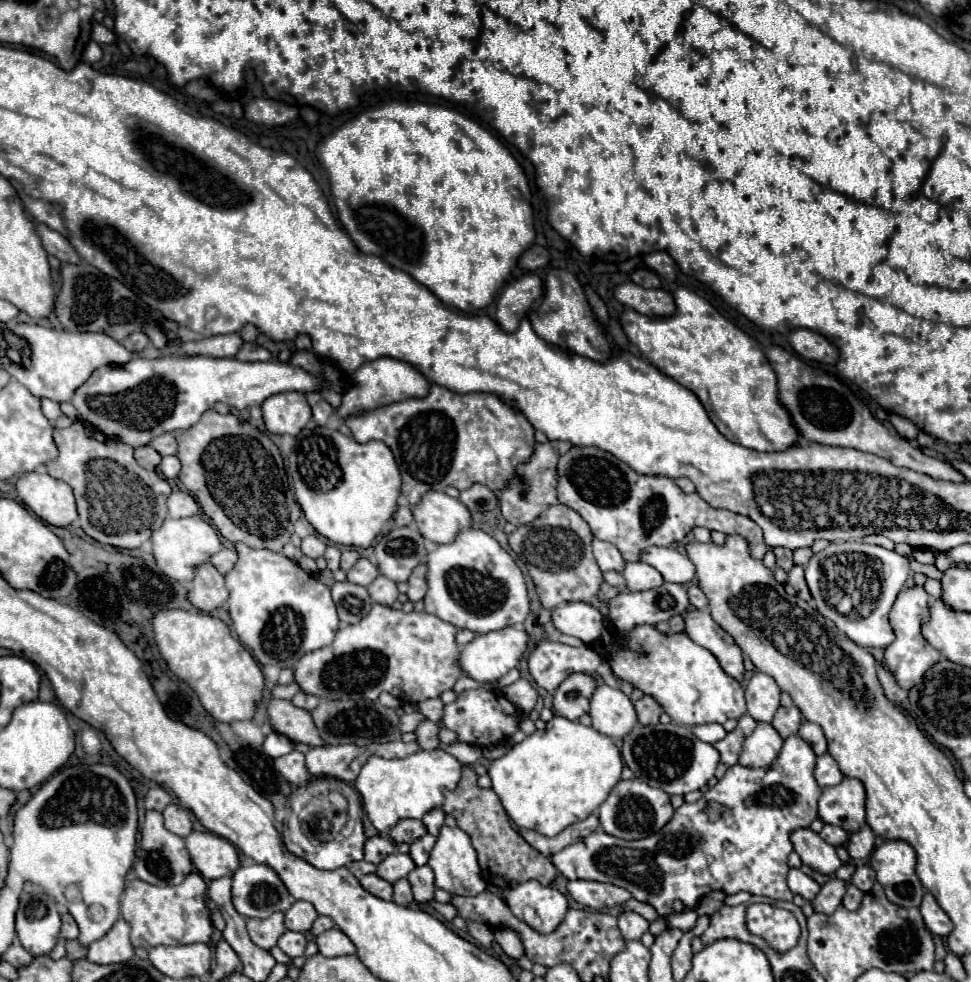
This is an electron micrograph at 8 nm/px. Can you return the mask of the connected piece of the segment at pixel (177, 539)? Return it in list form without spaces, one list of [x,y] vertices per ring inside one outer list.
[[[202,517],[166,519],[164,525],[152,533],[152,543],[154,543],[154,559],[160,571],[174,581],[192,581],[194,569],[200,567],[200,563],[208,563],[208,559],[222,549],[216,529]]]

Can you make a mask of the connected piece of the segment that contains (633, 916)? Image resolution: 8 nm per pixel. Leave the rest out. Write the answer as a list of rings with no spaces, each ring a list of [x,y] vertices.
[[[624,911],[618,917],[618,927],[620,927],[620,931],[622,931],[626,941],[640,939],[648,931],[648,925],[650,923],[644,917],[640,917],[638,913],[632,913],[632,911]]]

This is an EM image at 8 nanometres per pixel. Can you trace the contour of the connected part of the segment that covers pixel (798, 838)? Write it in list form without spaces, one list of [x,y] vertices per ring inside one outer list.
[[[798,829],[796,833],[792,833],[792,843],[794,843],[794,851],[800,855],[802,863],[812,867],[814,871],[822,873],[822,875],[834,875],[838,871],[838,867],[842,865],[842,861],[836,855],[836,849],[832,845],[828,845],[824,839],[820,839],[818,833],[810,831],[810,829]]]

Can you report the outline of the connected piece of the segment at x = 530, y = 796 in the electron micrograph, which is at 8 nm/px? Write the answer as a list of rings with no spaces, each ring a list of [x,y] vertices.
[[[556,715],[552,721],[546,723],[544,731],[528,735],[506,755],[494,759],[488,767],[488,775],[492,779],[492,789],[498,793],[506,813],[518,829],[532,829],[540,835],[554,837],[564,831],[564,827],[586,819],[592,811],[600,807],[612,787],[620,781],[622,767],[622,755],[610,737],[598,733],[592,727],[584,727],[582,723],[572,723]]]

